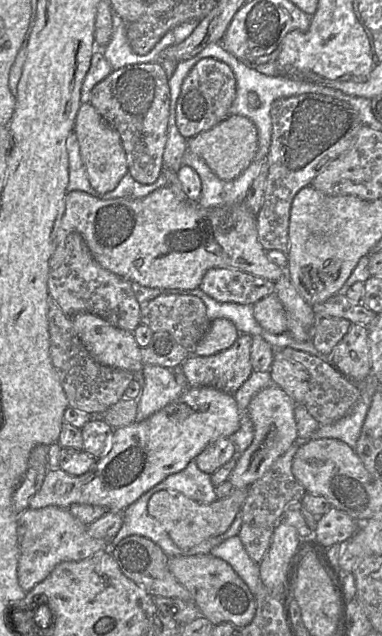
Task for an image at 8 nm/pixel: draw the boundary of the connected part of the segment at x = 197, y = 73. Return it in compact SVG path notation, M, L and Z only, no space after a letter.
M210 57L198 61L184 79L176 102L176 125L182 137L191 139L228 117L235 96L236 78L226 63Z

